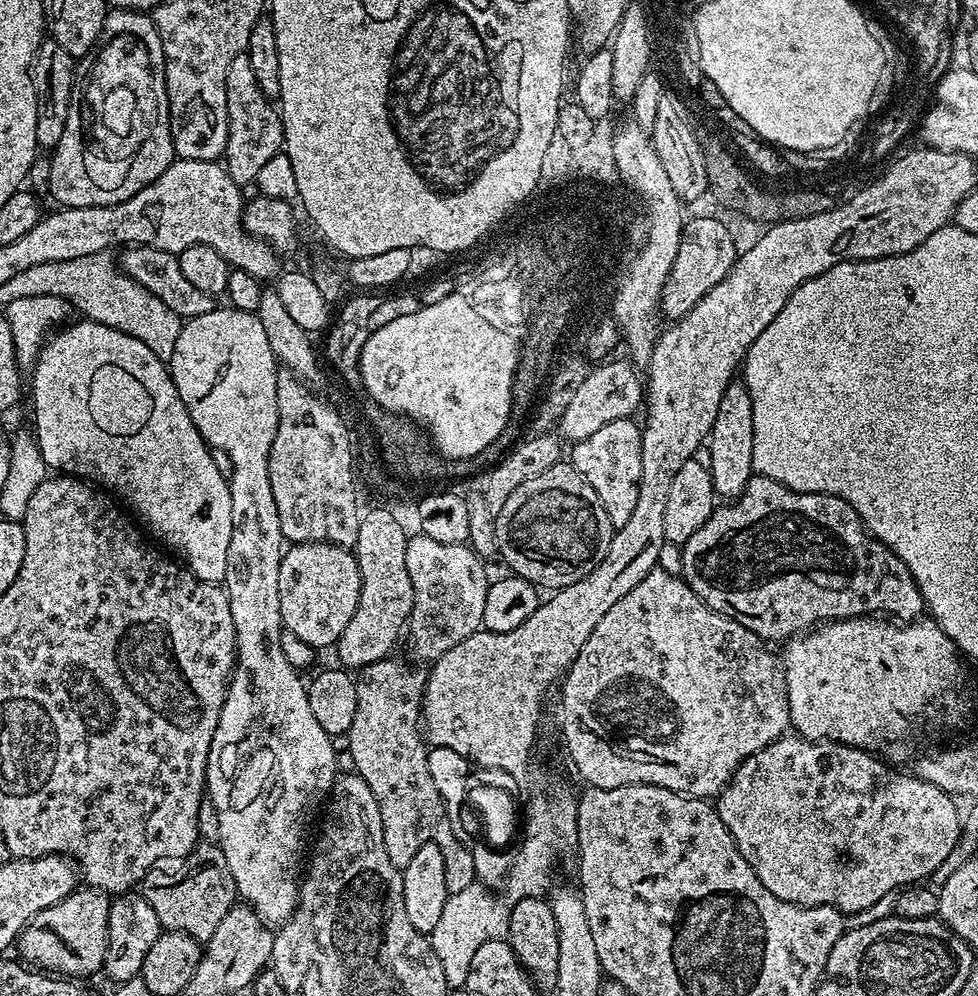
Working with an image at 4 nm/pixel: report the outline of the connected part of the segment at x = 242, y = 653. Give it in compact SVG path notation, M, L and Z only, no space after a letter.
M218 306L213 312L181 323L180 333L174 342L170 371L174 386L187 406L194 426L200 431L200 437L212 448L226 450L233 466L230 477L232 529L222 587L228 594L230 618L234 618L236 662L228 693L224 695L220 721L212 735L206 796L218 814L218 843L224 851L239 899L254 909L265 924L279 926L290 919L300 900L308 815L321 807L337 778L338 769L333 737L328 736L326 730L318 726L314 714L310 714L305 681L300 681L301 673L286 662L280 641L278 566L286 541L278 522L278 506L274 506L272 501L268 478L268 455L278 426L278 361L270 350L266 330L262 330L262 322L255 312Z

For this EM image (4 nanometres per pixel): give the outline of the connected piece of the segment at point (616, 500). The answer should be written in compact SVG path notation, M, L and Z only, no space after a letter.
M625 418L606 422L602 430L594 430L592 434L575 441L571 445L573 468L594 486L594 494L602 502L606 510L606 518L610 518L613 529L626 526L630 513L638 502L638 486L642 478L642 438L644 433L641 425L635 424L635 419Z

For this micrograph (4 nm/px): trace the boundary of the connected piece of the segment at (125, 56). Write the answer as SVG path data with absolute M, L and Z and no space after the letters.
M118 8L109 11L104 18L104 28L100 31L99 43L108 44L104 49L101 47L95 53L96 61L92 64L92 77L84 88L84 93L79 93L78 99L70 106L70 118L66 118L66 131L62 133L62 142L51 153L52 169L50 170L49 190L51 199L56 199L57 205L65 208L89 208L90 206L110 206L126 202L138 190L150 186L159 176L172 165L177 159L176 151L172 145L172 131L170 130L170 118L168 117L168 91L166 90L166 78L164 77L164 55L162 54L162 42L158 38L156 24L151 15L140 10Z

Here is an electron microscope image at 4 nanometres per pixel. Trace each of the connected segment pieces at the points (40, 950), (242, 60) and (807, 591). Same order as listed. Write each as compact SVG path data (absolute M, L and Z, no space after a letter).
M77 890L62 902L50 906L50 910L42 910L42 914L33 918L20 932L19 959L45 973L59 974L64 978L84 978L80 976L99 973L108 949L109 903L109 893Z
M247 54L236 56L234 62L230 62L230 70L226 70L226 110L228 141L222 163L236 184L251 185L263 164L283 149L284 124L280 120L277 105L266 94L262 94Z
M751 476L740 496L713 507L710 516L686 538L679 552L679 571L690 590L706 606L726 618L734 618L734 622L742 622L742 626L758 633L765 642L787 641L829 620L883 614L900 622L911 622L926 612L910 570L885 544L869 536L860 515L842 497L795 492L774 482L774 478Z

